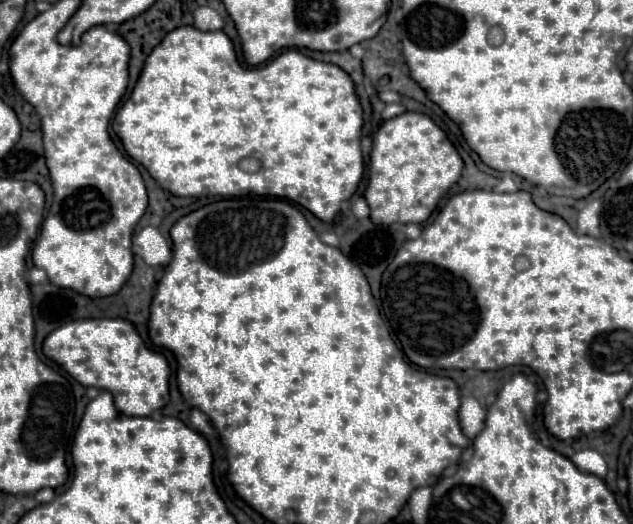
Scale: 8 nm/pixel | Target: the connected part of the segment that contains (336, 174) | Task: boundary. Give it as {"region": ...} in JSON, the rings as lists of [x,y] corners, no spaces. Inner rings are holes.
{"region":[[[178,27],[174,31],[170,31],[164,41],[152,49],[152,53],[146,57],[144,61],[144,69],[134,85],[132,95],[126,99],[126,103],[118,109],[114,121],[112,121],[112,129],[118,133],[118,137],[122,139],[122,145],[126,149],[126,153],[138,161],[142,167],[148,169],[148,173],[172,195],[178,197],[200,197],[200,195],[222,195],[222,197],[238,197],[238,195],[256,195],[260,197],[276,197],[288,199],[306,207],[310,213],[314,213],[318,219],[330,223],[334,219],[334,215],[340,209],[340,203],[350,199],[352,193],[356,191],[362,173],[364,173],[364,161],[362,161],[362,151],[360,151],[360,129],[362,129],[362,107],[358,103],[358,97],[354,93],[354,83],[348,77],[348,73],[344,73],[340,67],[330,65],[330,63],[322,63],[322,61],[314,61],[306,55],[302,55],[300,51],[284,51],[278,57],[274,57],[272,61],[268,61],[262,67],[254,67],[254,69],[244,69],[234,53],[232,41],[226,37],[224,31],[200,31],[196,27]],[[256,161],[256,171],[250,169],[250,165]]]}

